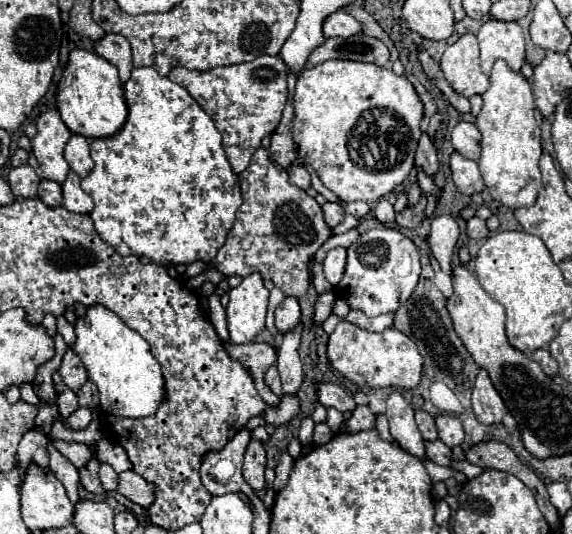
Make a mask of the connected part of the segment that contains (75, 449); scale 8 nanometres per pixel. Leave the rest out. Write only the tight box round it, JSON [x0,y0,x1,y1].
[53,441,91,469]

